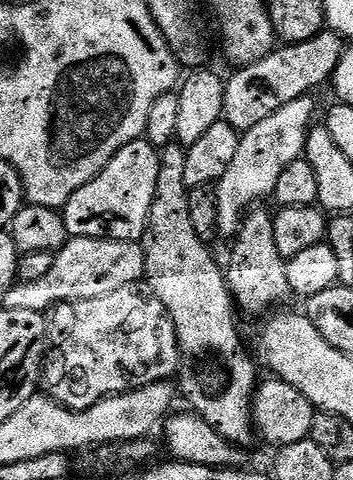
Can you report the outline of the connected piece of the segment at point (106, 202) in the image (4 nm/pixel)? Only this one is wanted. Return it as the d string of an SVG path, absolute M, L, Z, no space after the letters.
M134 140L124 146L61 209L66 223L67 237L96 238L97 240L141 241L148 226L148 214L152 210L152 198L156 198L156 174L160 174L159 149L149 140Z

